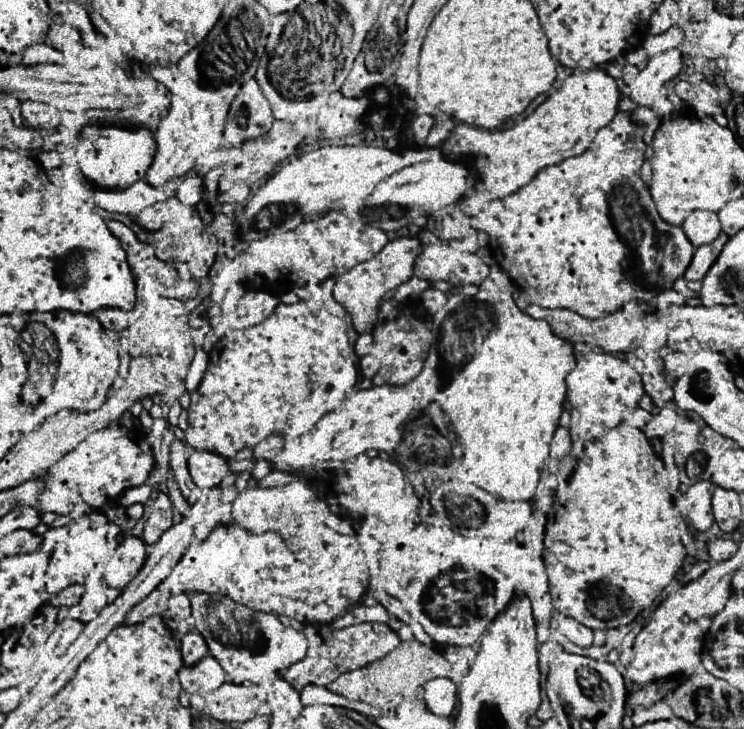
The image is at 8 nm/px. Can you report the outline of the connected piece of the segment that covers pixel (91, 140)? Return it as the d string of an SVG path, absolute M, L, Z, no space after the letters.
M84 127L80 133L80 143L76 147L78 167L96 185L108 185L108 189L124 189L132 181L142 181L152 159L154 159L154 133L148 129L124 129L114 127Z

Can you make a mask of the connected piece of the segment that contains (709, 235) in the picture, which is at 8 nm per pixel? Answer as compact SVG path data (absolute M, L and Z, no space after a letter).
M696 209L696 213L690 213L690 217L682 225L686 237L694 247L700 247L704 243L710 243L720 233L720 221L716 213L706 209Z

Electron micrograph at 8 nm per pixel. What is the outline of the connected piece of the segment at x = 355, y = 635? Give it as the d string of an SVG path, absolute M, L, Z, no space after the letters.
M360 623L340 631L322 629L308 639L308 655L290 669L286 669L284 677L288 677L288 681L292 681L292 685L296 685L298 689L302 689L304 685L328 687L340 673L360 669L364 665L370 665L372 661L378 661L380 657L384 657L384 653L390 653L398 643L398 633L392 631L386 623Z

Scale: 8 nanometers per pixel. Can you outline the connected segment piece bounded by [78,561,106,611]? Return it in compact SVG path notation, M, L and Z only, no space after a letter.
M104 561L102 563L98 563L88 575L86 575L86 579L84 579L84 587L86 587L86 593L82 595L82 599L80 599L80 607L86 611L86 609L92 609L94 605L104 605L106 603L106 587L104 585L100 585L98 583L98 579L102 577L102 573L104 573Z

